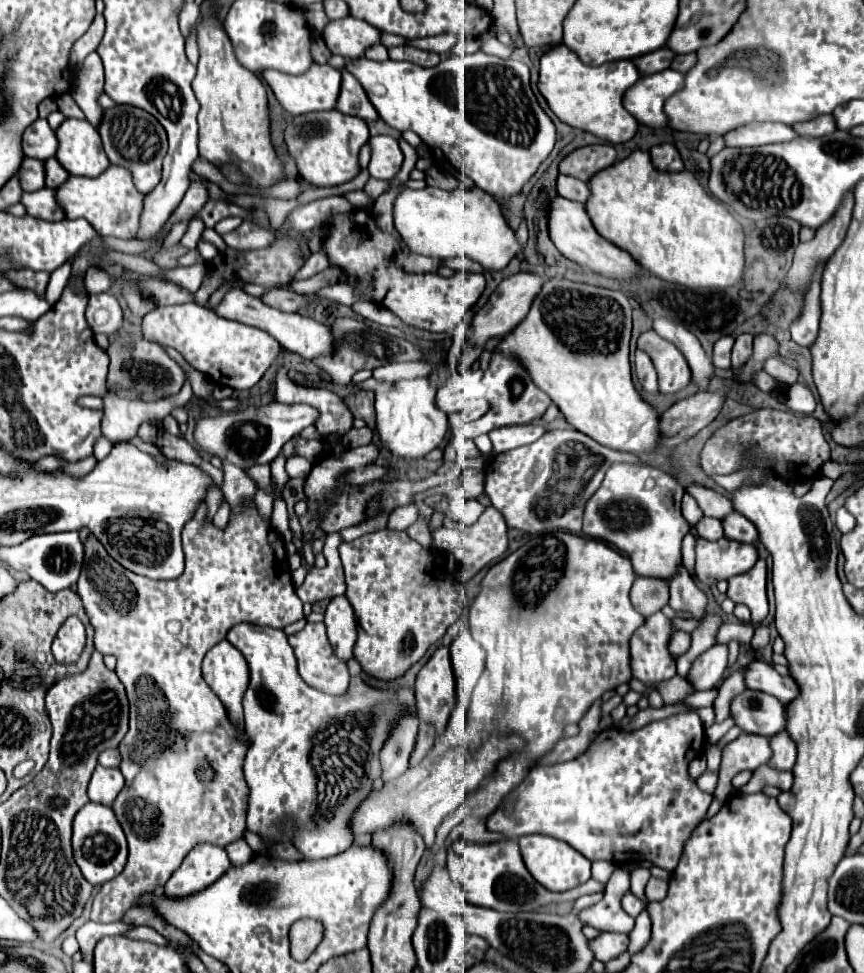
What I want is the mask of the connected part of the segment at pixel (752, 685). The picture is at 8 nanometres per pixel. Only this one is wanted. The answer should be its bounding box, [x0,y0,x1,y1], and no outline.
[745,659,799,705]

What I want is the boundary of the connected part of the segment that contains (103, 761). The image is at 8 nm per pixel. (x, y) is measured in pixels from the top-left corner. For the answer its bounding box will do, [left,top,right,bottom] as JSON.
[99,749,119,767]

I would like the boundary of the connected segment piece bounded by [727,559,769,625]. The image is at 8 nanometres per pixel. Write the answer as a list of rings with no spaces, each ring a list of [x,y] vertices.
[[[759,559],[747,573],[733,575],[727,579],[729,589],[727,597],[733,603],[743,603],[751,611],[751,621],[753,625],[759,625],[769,611],[767,605],[767,593],[765,593],[765,583],[767,583],[767,563],[765,559]]]

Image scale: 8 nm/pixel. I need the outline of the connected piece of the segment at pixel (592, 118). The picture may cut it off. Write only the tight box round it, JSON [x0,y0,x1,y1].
[537,45,639,143]

